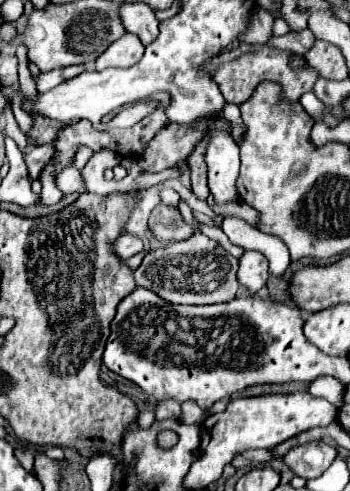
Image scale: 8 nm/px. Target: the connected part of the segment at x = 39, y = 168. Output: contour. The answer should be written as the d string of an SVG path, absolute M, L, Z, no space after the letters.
M41 144L41 146L33 146L31 150L27 150L27 152L25 152L25 162L27 162L27 166L29 166L29 176L31 176L33 180L37 180L39 174L43 172L43 168L45 168L49 162L53 162L55 154L57 154L55 144Z

